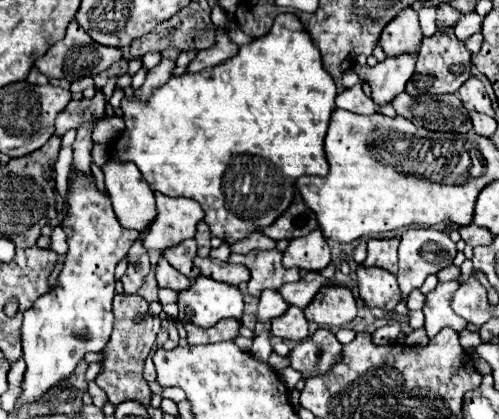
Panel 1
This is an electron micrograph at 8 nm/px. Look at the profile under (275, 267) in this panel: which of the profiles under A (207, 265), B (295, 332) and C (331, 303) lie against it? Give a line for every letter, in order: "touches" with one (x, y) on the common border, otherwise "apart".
A: touches (244, 266)
B: apart
C: apart

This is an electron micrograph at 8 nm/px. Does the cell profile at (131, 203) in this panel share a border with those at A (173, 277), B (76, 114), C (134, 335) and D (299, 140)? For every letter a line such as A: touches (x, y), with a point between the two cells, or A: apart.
A: apart
B: apart
C: apart
D: touches (137, 169)

